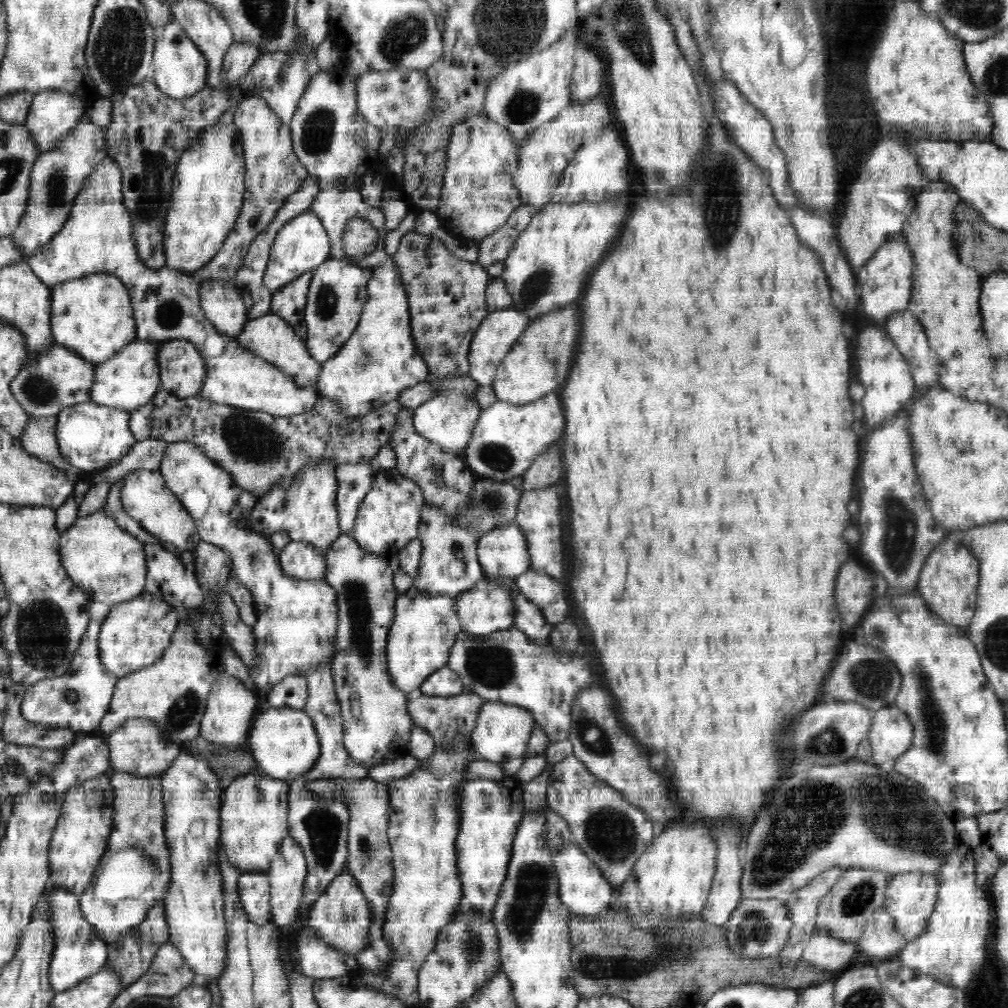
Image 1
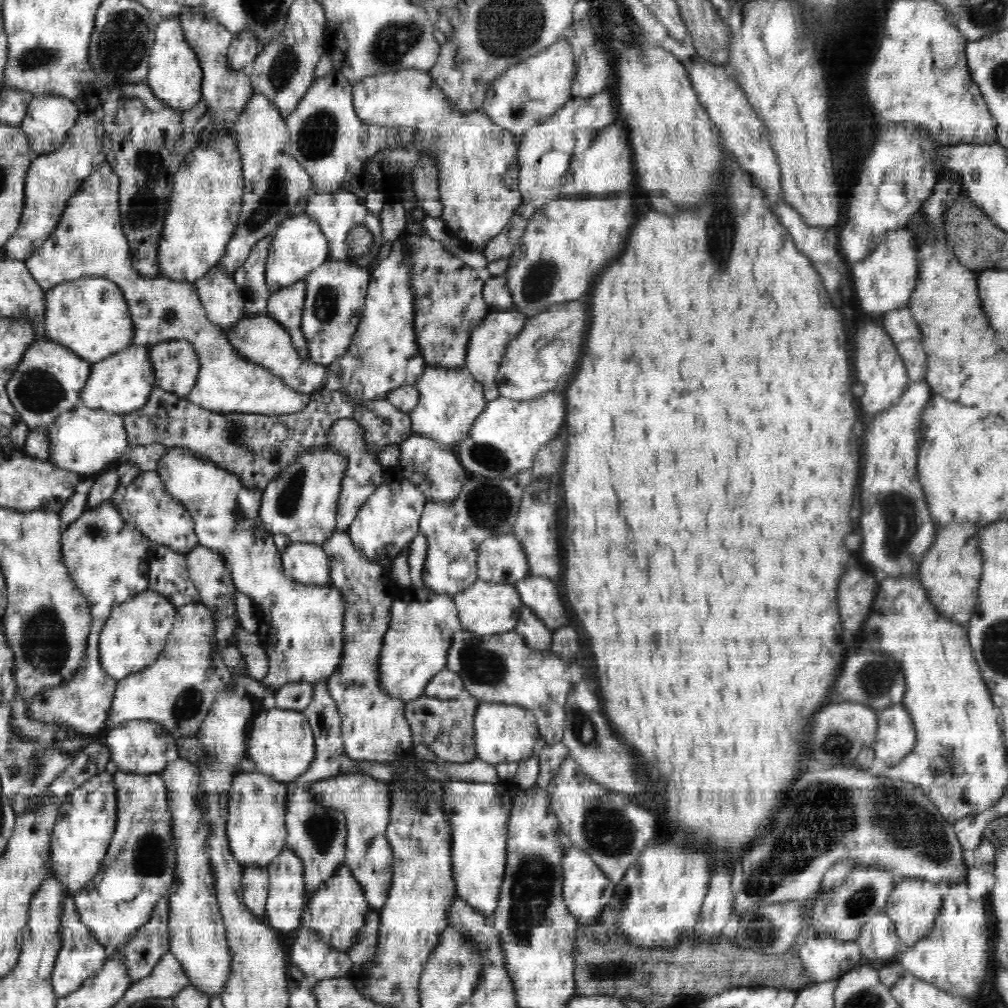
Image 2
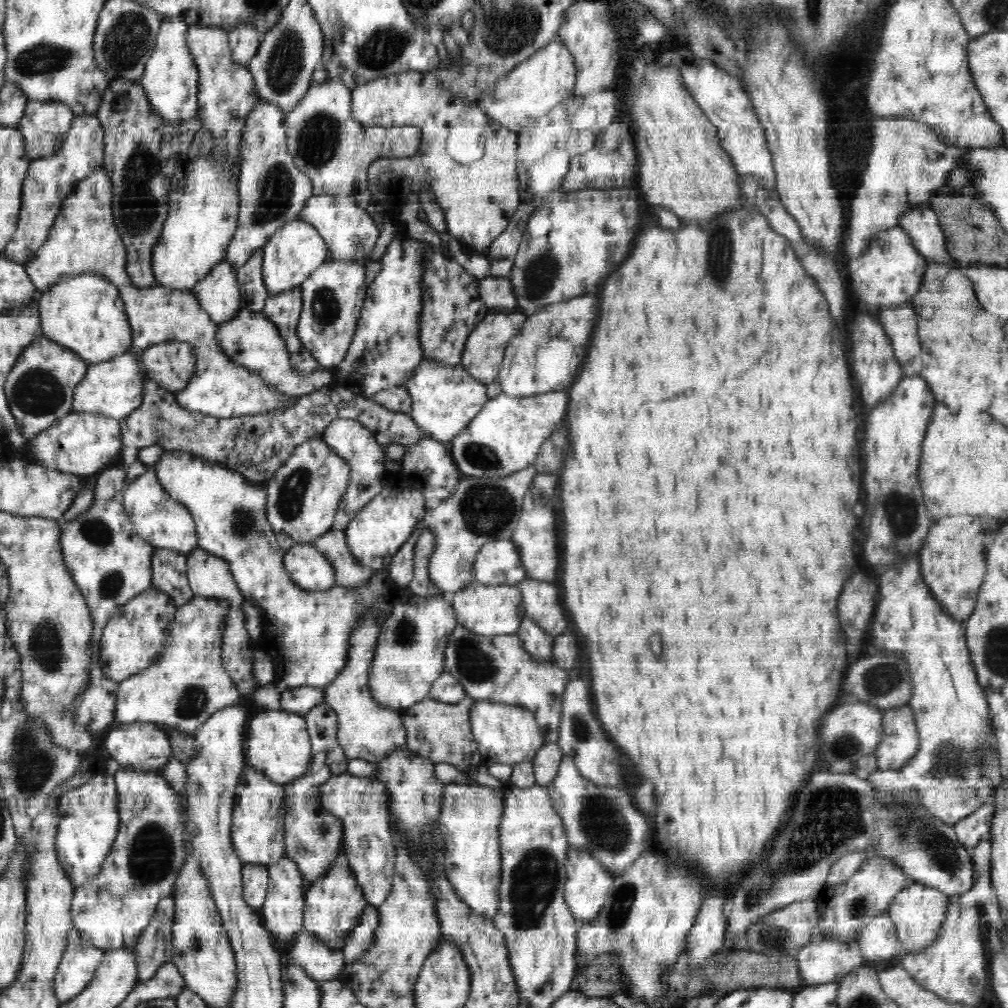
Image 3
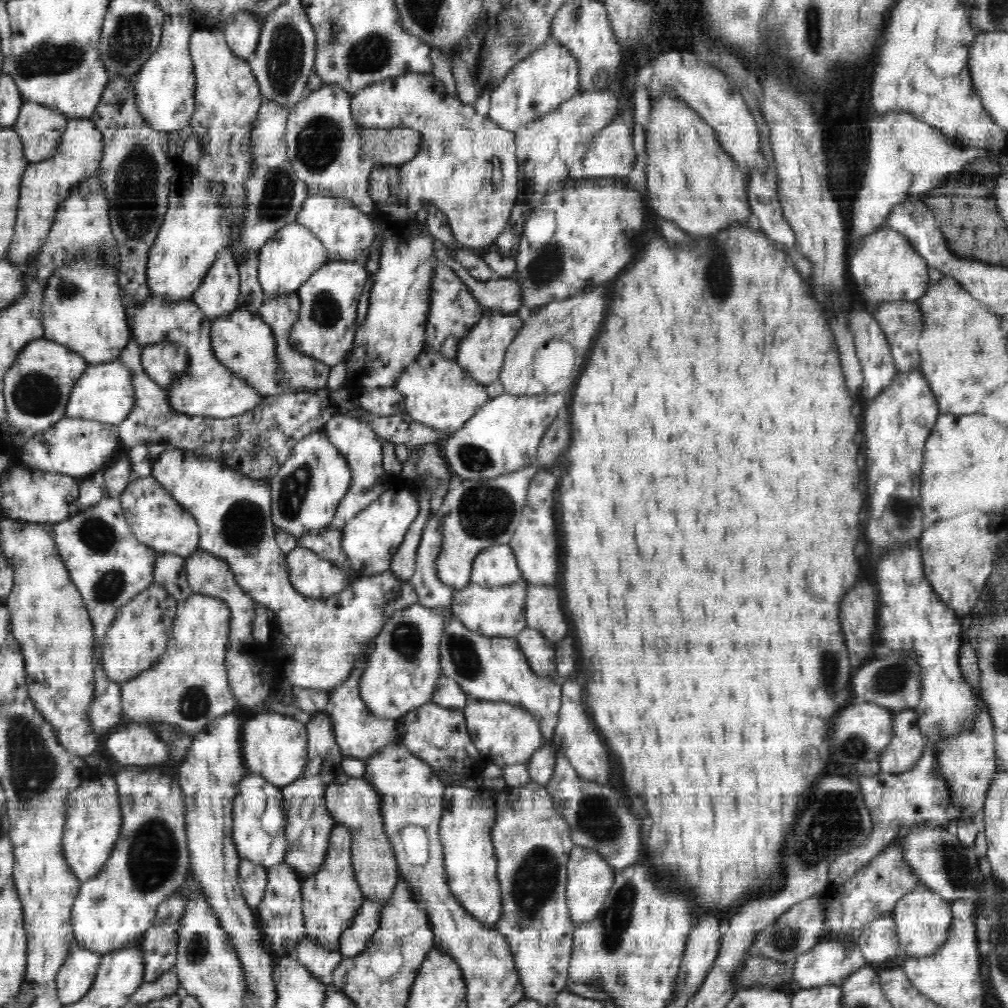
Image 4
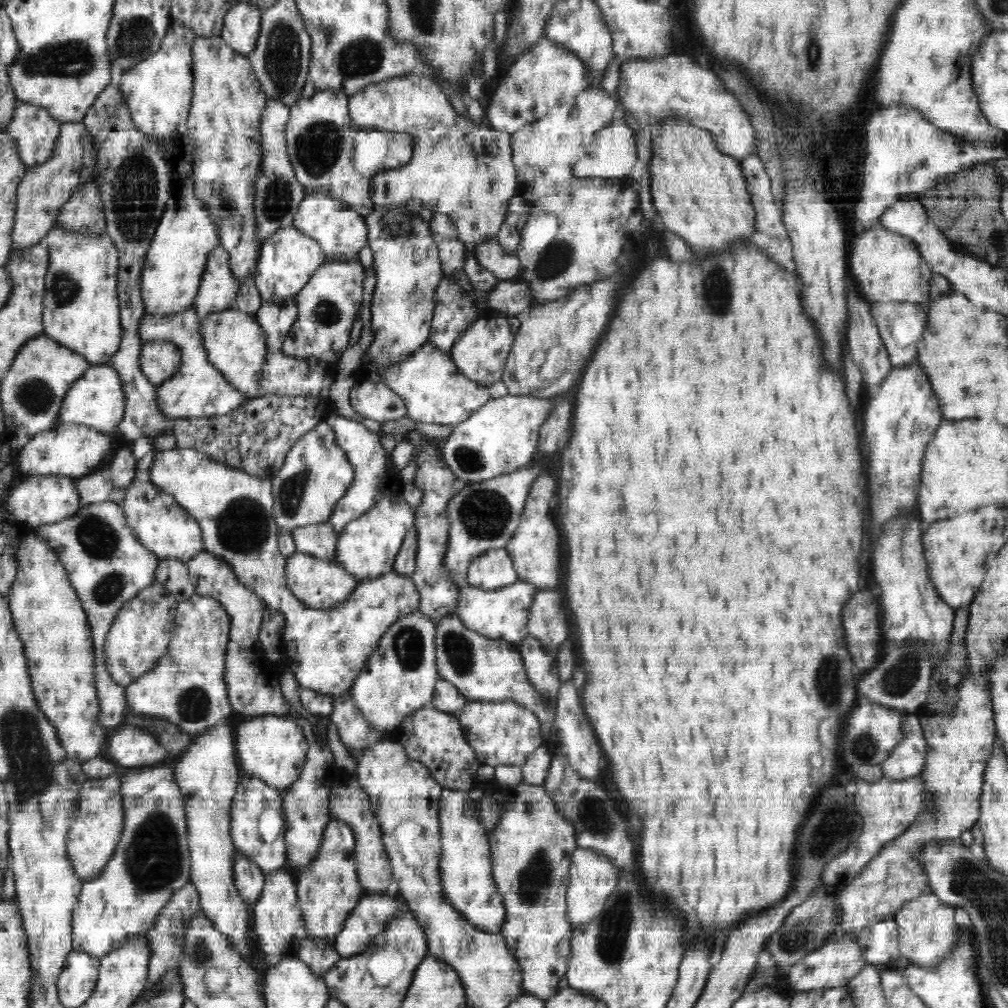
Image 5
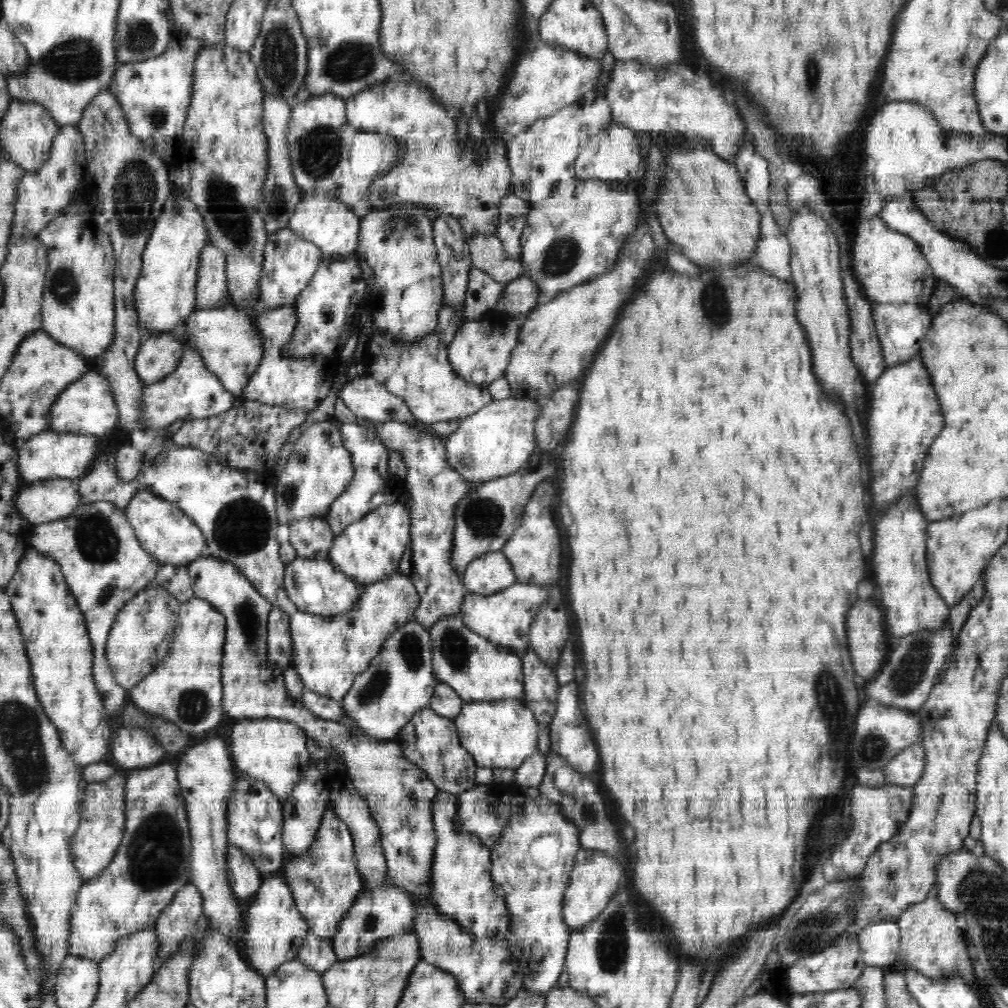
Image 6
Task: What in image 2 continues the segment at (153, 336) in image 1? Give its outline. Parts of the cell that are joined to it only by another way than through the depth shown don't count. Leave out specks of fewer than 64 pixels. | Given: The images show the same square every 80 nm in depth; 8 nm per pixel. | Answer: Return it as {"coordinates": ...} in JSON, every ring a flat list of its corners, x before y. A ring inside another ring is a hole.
{"coordinates":[[106,160,89,177,85,178,82,186,79,186,77,192,67,202,54,233,50,234,50,238,38,248,35,254,27,258,25,264,34,281,46,291,65,281,96,275,116,283,124,294,130,317,134,323,133,344,136,346,151,346,162,341,182,339,191,342,200,361,200,372,198,382,185,399,196,406,201,406,204,410,218,414,292,414,301,411,310,400,310,394,294,392,288,385,282,383,282,379,278,379,270,371,245,358,240,358,235,353,222,327,214,324,207,317,194,283,174,282,160,276,144,279,142,275,138,275,138,271,132,267,130,244,124,235,119,215,119,178]]}

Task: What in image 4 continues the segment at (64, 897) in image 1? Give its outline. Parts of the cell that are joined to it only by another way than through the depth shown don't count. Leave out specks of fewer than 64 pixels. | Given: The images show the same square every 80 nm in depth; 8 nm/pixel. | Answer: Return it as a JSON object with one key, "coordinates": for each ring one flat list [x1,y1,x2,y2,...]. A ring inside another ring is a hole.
{"coordinates":[[75,941,71,943,56,978,57,996,63,1006,79,1002,89,992,102,957,103,953,82,948]]}

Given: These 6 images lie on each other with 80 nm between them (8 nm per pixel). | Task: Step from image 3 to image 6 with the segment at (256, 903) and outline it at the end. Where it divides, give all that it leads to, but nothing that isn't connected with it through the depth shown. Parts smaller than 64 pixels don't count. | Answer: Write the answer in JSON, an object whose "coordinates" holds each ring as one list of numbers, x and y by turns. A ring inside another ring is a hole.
{"coordinates":[[229,844,226,854,227,879,238,900,252,898,263,883,264,876,238,846]]}

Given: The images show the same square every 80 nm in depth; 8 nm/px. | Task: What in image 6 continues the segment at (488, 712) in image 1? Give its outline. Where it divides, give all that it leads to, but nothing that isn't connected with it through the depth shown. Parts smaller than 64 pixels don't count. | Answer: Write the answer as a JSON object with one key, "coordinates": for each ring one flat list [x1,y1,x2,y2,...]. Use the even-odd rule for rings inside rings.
{"coordinates":[[520,699,464,703,460,714,453,719,453,722,461,738,462,749,474,757,474,763,478,767,515,769,538,750,538,720,534,717,532,710]]}

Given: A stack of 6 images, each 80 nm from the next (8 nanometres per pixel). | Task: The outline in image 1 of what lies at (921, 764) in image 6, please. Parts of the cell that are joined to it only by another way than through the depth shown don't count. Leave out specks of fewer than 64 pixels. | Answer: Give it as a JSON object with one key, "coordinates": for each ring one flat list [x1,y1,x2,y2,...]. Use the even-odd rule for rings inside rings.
{"coordinates":[[895,704,873,712,868,739,876,764,897,760,912,747,913,727]]}

